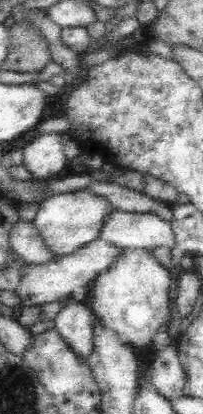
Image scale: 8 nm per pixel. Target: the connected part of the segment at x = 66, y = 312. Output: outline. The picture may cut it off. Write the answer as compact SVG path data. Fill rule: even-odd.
M73 297L61 300L61 309L54 318L55 328L63 340L89 364L88 357L94 349L94 319L91 309L84 301Z

